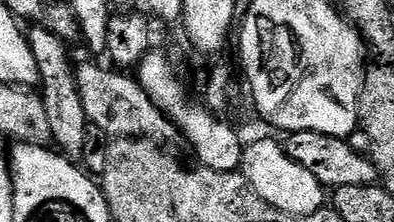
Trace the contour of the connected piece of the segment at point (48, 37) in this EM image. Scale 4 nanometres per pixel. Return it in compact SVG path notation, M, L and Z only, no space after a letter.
M34 24L29 29L30 47L32 56L36 56L40 93L52 128L53 145L67 158L81 159L84 152L84 136L88 136L88 128L91 125L84 108L84 100L80 100L76 62L70 59L71 47L48 28Z

